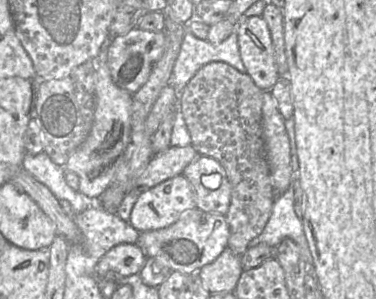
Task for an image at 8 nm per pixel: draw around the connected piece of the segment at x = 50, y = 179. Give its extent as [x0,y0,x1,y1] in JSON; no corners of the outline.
[22,153,90,214]

